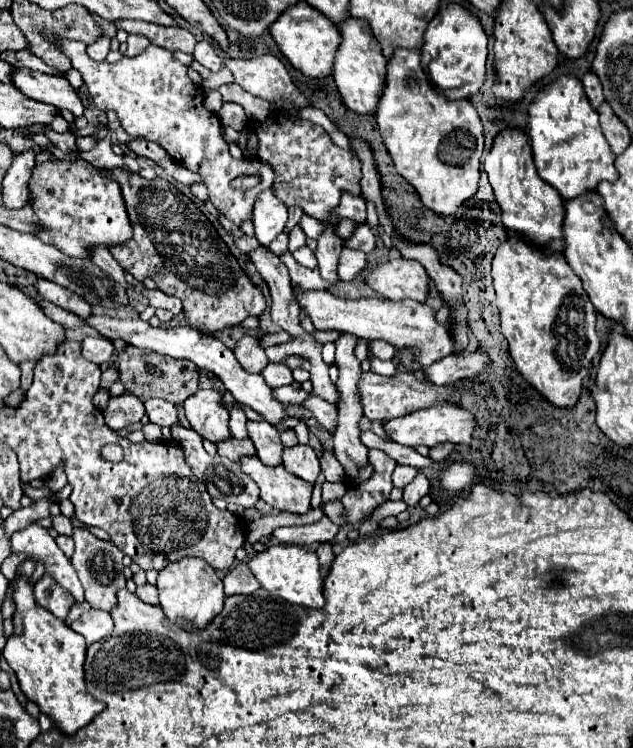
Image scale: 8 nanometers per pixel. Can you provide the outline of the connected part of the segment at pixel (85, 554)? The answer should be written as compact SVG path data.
M75 529L73 539L75 539L75 553L71 561L85 589L85 601L93 609L111 611L117 605L117 591L125 587L125 575L123 575L123 563L121 563L123 553L111 541L101 541L85 529Z

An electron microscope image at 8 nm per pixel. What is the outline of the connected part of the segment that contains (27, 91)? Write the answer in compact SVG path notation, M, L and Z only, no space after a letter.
M13 69L13 85L29 99L69 109L75 117L85 113L79 93L63 75L45 75L31 69Z

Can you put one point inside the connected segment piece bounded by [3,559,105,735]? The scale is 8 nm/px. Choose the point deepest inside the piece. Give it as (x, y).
(47, 656)

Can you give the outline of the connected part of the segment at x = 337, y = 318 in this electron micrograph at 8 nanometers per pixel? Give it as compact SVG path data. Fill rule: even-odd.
M307 291L295 293L299 307L311 317L315 329L333 329L353 333L359 339L381 339L391 343L395 349L409 349L417 363L425 369L439 359L455 353L453 329L449 321L439 323L435 311L417 301L389 301L389 299L341 299L329 291Z

